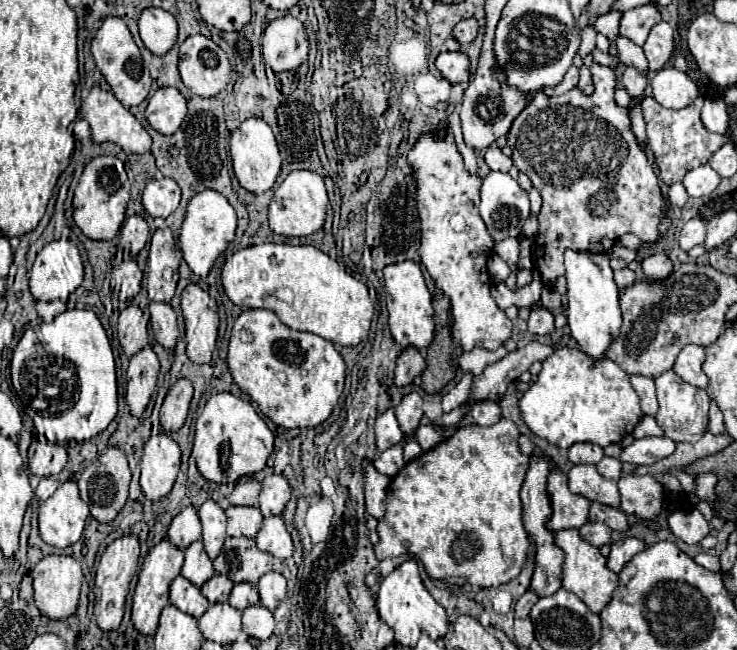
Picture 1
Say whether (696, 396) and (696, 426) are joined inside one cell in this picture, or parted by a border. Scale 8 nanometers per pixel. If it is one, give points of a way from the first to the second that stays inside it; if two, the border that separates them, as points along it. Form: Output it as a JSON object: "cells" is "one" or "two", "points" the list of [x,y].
{"cells":"one","points":[[699,411]]}

